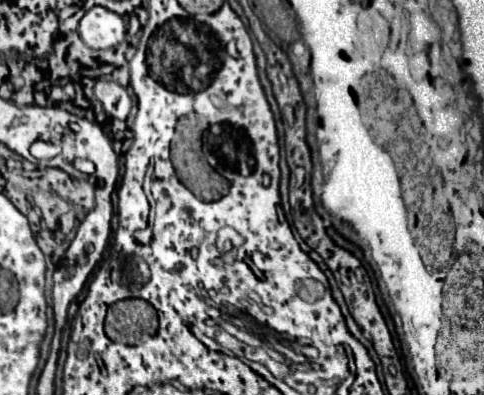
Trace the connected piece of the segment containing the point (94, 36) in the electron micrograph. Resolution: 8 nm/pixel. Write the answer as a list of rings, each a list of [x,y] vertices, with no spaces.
[[[91,8],[79,22],[79,36],[93,50],[117,46],[125,38],[125,22],[111,10]]]

